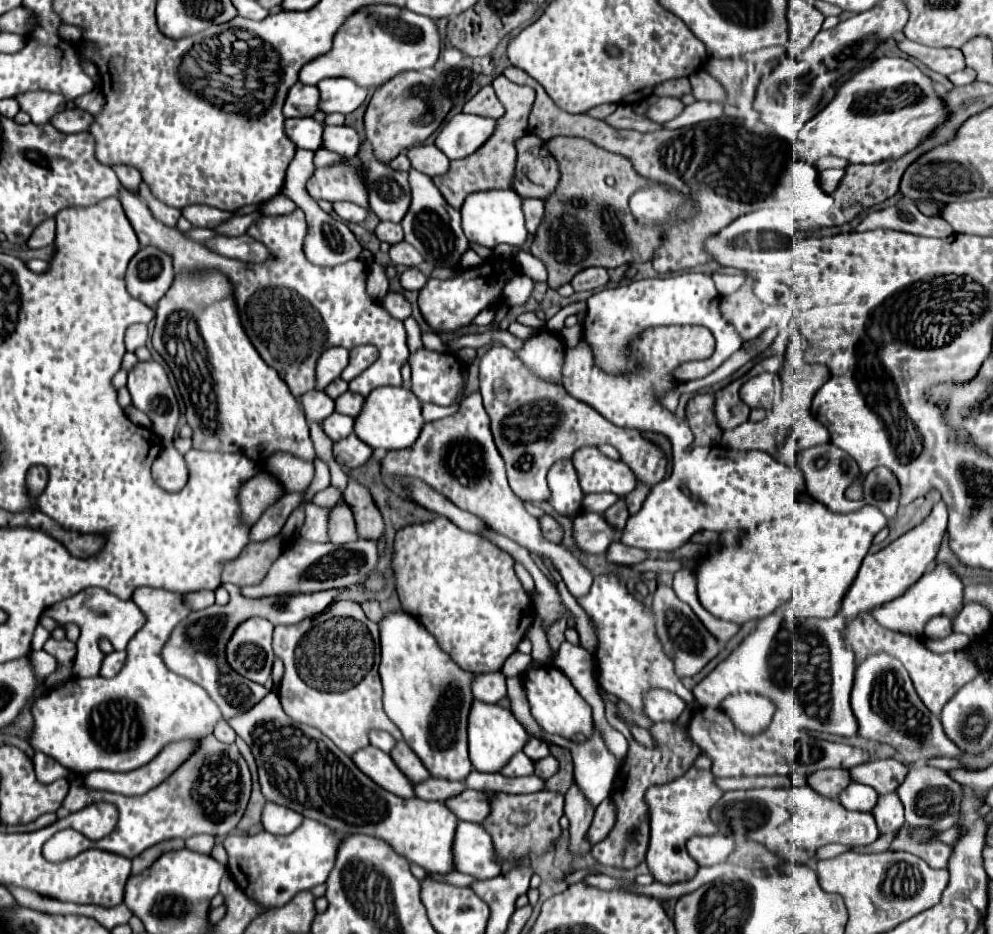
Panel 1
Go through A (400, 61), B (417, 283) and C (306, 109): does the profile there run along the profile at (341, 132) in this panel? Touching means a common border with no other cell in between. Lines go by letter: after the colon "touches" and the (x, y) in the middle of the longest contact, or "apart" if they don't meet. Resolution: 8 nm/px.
A: apart
B: apart
C: apart

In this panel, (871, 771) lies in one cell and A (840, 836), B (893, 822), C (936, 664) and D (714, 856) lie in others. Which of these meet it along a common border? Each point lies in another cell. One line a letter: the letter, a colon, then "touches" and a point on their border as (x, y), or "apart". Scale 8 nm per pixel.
A: apart
B: touches (887, 793)
C: apart
D: apart

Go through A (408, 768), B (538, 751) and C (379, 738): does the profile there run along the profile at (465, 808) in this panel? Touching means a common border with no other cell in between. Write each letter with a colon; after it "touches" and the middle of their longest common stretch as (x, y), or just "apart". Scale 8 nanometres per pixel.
A: apart
B: apart
C: apart

